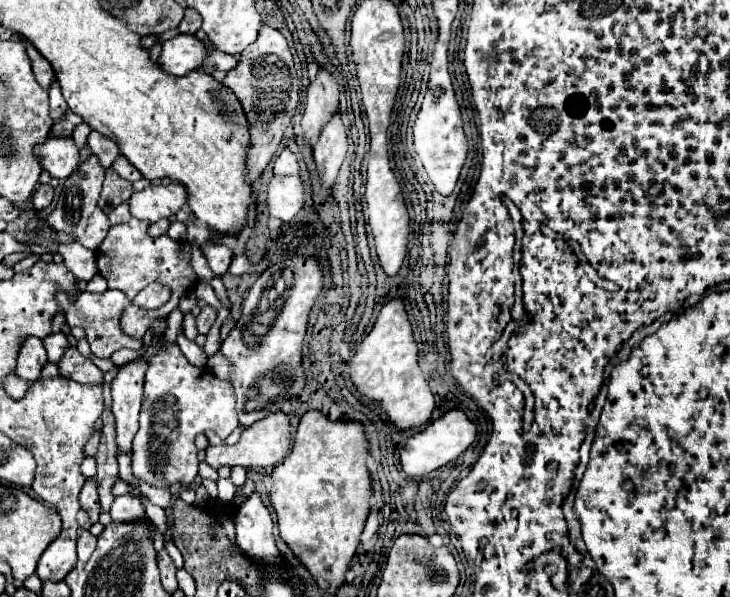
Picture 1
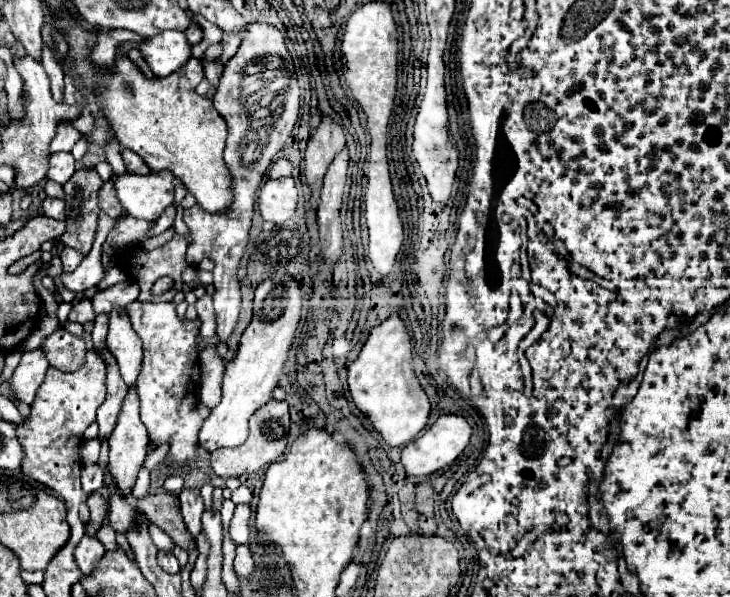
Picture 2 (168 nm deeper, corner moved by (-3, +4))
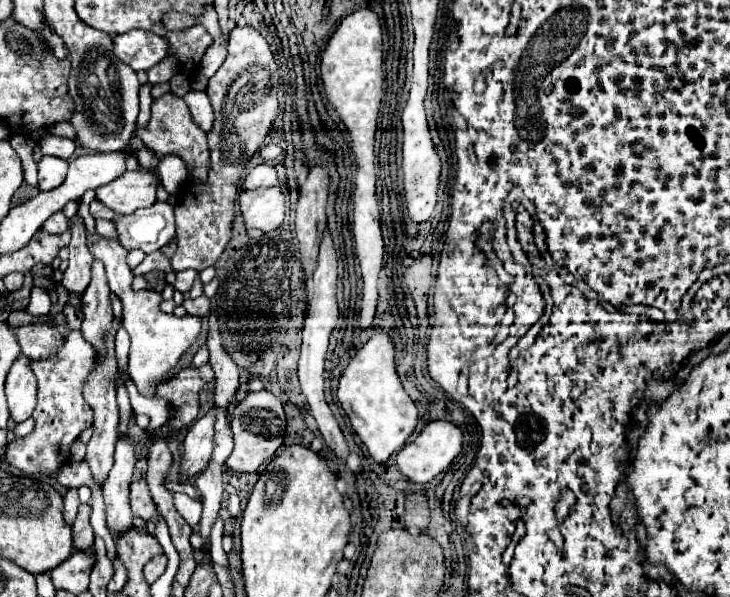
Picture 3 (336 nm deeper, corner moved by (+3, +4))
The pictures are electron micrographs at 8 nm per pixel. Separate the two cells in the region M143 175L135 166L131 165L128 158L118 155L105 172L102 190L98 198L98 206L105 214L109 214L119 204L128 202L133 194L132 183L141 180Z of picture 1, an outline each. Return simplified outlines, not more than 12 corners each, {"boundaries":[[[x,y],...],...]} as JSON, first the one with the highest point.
{"boundaries":[[[123,155],[112,167],[121,178],[133,183],[143,175]],[[110,167],[106,170],[98,206],[109,214],[133,194],[132,182]]]}

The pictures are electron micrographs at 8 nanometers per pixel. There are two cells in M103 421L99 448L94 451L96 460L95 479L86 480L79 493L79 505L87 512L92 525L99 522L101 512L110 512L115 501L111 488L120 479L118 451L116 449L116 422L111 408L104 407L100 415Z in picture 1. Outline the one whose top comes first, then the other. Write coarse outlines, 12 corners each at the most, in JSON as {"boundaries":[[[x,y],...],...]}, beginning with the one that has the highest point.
{"boundaries":[[[104,407],[96,460],[100,509],[110,512],[120,479],[116,422]],[[86,480],[79,505],[92,525],[99,522],[100,500],[96,480]]]}

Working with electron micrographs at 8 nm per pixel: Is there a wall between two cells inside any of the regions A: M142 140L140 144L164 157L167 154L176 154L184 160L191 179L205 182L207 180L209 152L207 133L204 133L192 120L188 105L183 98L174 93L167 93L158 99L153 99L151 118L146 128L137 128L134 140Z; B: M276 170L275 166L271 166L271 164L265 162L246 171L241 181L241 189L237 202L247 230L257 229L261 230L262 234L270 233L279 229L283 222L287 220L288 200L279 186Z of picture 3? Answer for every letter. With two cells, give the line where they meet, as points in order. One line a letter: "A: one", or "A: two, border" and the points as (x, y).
A: one
B: two, border (278, 185), (259, 187), (240, 190)

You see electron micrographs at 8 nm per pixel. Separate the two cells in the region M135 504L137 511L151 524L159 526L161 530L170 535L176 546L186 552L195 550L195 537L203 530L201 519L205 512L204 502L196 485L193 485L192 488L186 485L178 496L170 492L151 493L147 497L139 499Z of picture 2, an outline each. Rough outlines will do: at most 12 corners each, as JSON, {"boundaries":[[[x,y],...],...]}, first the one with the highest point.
{"boundaries":[[[196,485],[178,495],[188,531],[202,529],[204,502]],[[151,493],[137,511],[186,552],[195,537],[184,522],[177,494]]]}

